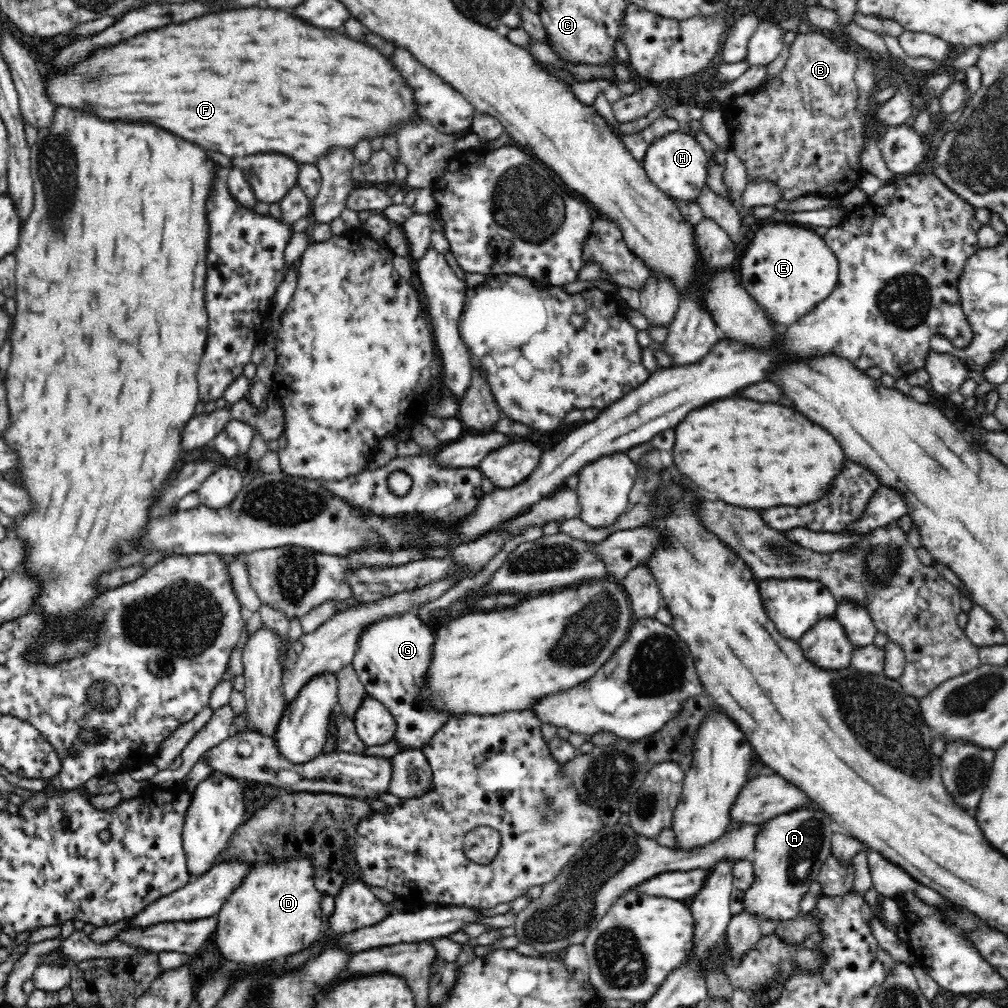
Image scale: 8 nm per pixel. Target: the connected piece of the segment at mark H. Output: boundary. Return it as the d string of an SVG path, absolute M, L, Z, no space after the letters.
M679 130L666 132L650 142L646 154L641 161L648 178L671 198L680 200L696 200L702 186L706 185L706 166L708 155L704 148L691 134Z

